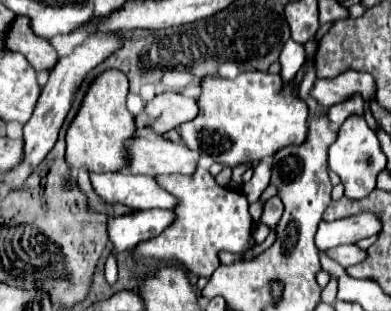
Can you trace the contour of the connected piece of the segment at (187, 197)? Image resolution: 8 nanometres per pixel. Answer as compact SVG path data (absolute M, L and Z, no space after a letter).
M198 165L192 177L182 173L172 173L172 175L156 177L156 183L164 191L172 193L176 201L180 201L180 205L172 209L176 213L176 221L168 225L168 229L164 229L164 233L160 233L158 237L136 245L132 249L134 261L150 257L150 259L174 263L186 269L188 273L194 273L196 277L210 277L220 265L218 259L220 251L236 253L246 249L246 245L252 241L250 231L254 221L248 213L248 201L244 193L220 187L204 167Z

